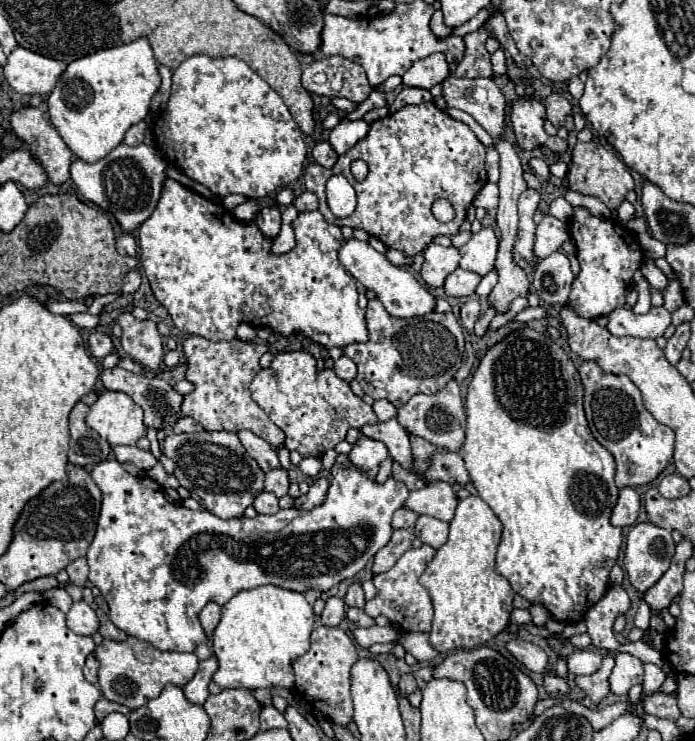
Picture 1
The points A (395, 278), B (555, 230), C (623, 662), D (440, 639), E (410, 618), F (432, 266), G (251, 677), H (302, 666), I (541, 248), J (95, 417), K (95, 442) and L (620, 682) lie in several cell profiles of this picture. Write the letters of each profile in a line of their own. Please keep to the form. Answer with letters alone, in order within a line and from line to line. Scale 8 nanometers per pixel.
A
B I
C L
D
E
F
G
H
J
K

